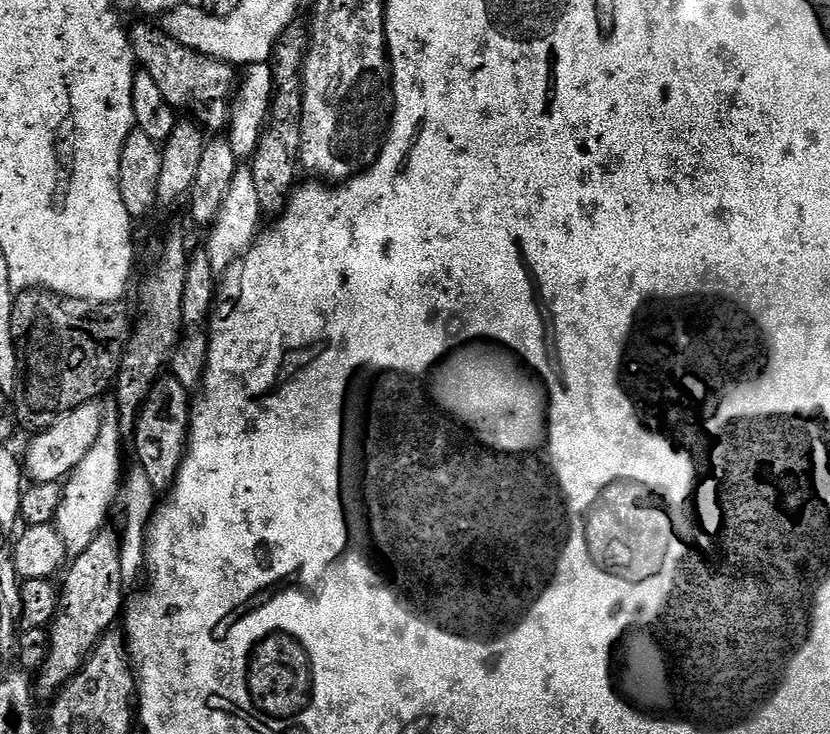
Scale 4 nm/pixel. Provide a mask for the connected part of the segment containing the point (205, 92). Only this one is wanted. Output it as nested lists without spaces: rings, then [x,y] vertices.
[[[136,24],[130,28],[130,39],[137,65],[154,78],[171,108],[200,108],[208,104],[208,108],[200,108],[194,113],[195,119],[208,130],[229,127],[230,101],[238,84],[238,72],[233,65],[190,50],[182,46],[182,42],[174,42],[174,38],[167,36],[159,27],[151,28],[148,24]]]

